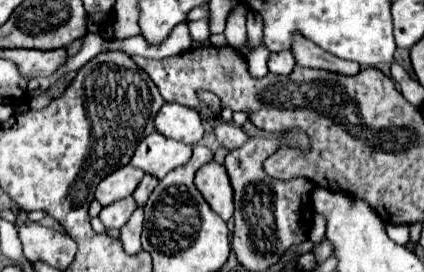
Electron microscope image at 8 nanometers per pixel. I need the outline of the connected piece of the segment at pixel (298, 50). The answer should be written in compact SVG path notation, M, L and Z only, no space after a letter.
M295 36L295 44L291 46L291 52L295 56L297 66L307 66L307 68L325 68L331 72L341 72L341 74L357 74L361 70L359 64L339 60L337 56L331 56L329 52L323 52L315 42L307 40L305 36Z

